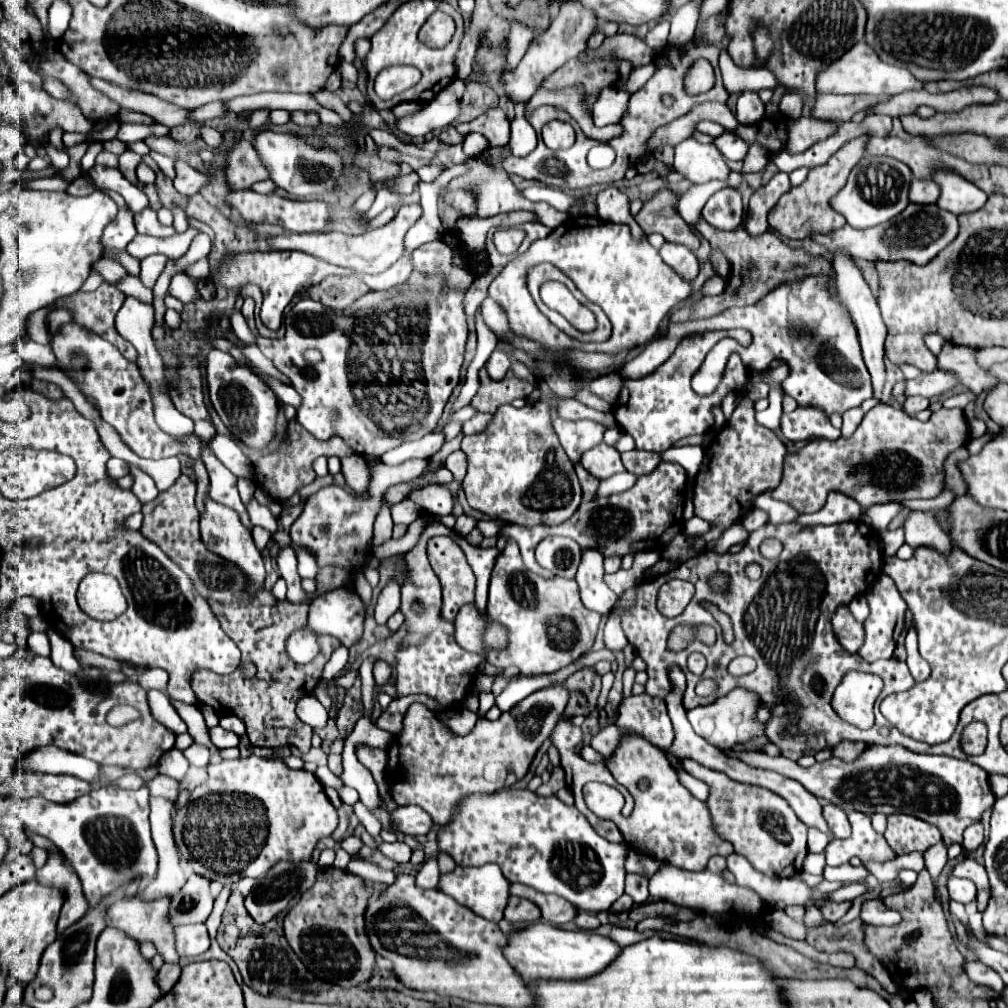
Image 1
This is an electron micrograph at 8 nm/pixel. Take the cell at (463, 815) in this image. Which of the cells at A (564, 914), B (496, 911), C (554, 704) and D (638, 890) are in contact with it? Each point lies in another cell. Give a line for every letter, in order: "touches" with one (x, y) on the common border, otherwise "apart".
A: touches (547, 893)
B: touches (484, 865)
C: touches (472, 793)
D: touches (624, 882)

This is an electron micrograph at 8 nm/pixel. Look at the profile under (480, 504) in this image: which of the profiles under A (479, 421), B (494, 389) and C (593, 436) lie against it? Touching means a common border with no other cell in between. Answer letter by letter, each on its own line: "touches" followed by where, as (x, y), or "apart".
A: touches (482, 429)
B: touches (501, 405)
C: touches (559, 441)

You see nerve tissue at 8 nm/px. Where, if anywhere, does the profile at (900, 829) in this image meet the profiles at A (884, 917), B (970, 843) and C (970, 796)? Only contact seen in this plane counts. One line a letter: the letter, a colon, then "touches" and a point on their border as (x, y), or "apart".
A: apart
B: apart
C: touches (921, 819)

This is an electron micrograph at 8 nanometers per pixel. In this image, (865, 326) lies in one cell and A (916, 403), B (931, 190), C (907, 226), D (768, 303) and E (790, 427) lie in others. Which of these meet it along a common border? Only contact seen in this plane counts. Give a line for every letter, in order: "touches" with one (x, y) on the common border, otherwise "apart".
A: apart
B: apart
C: touches (847, 253)
D: touches (856, 332)
E: apart

